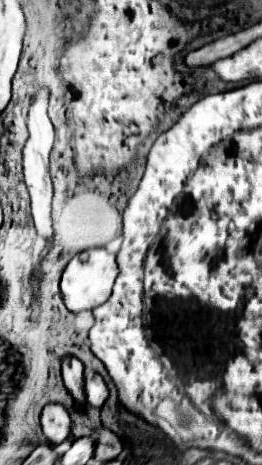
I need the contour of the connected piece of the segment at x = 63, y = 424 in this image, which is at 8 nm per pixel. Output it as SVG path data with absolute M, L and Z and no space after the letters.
M49 404L41 412L41 434L49 446L57 446L69 436L71 418L65 406Z

